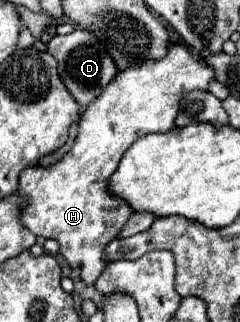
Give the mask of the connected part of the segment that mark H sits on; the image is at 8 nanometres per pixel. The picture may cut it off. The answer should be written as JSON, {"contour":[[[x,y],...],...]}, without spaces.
{"contour":[[[170,44],[164,58],[158,62],[142,62],[128,66],[126,70],[120,70],[114,76],[114,82],[102,90],[98,96],[98,102],[92,102],[80,116],[78,122],[78,138],[74,140],[72,150],[58,160],[52,166],[28,166],[20,174],[20,190],[18,194],[28,198],[28,206],[22,212],[22,224],[30,228],[40,238],[52,238],[60,244],[60,252],[68,260],[72,268],[80,266],[80,278],[86,284],[94,284],[96,278],[102,274],[106,262],[102,260],[102,252],[106,244],[114,238],[118,238],[118,232],[126,224],[126,220],[132,216],[130,206],[124,202],[112,198],[108,194],[108,178],[118,168],[120,158],[124,152],[142,136],[152,132],[168,132],[174,128],[174,120],[180,110],[180,100],[190,90],[208,90],[208,84],[216,78],[216,72],[206,60],[196,56],[192,50],[188,50],[182,44]]]}

